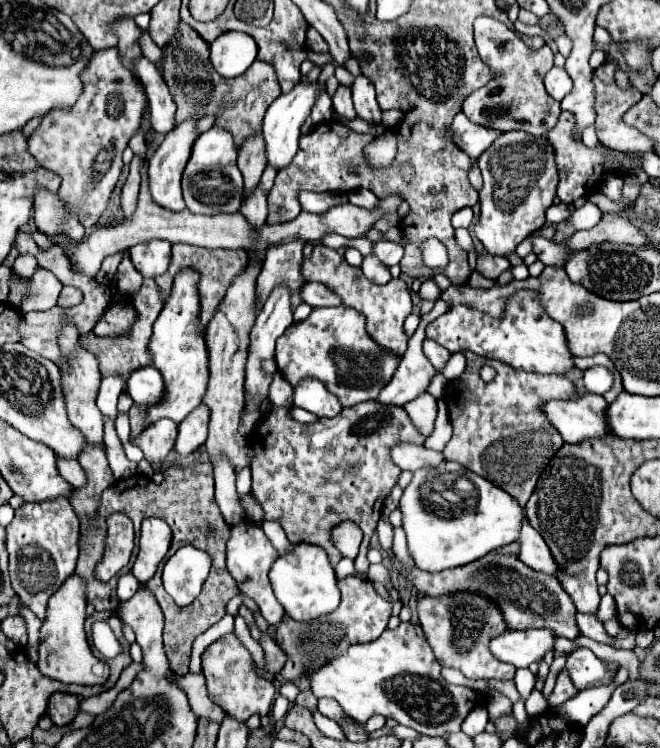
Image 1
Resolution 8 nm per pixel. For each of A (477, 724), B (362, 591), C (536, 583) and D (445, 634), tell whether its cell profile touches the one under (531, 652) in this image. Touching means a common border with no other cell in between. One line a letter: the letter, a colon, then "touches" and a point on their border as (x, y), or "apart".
A: apart
B: apart
C: touches (536, 627)
D: touches (497, 657)

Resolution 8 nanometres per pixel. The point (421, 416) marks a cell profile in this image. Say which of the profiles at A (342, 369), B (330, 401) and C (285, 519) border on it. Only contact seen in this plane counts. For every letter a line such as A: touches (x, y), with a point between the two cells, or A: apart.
A: apart
B: apart
C: touches (412, 423)

